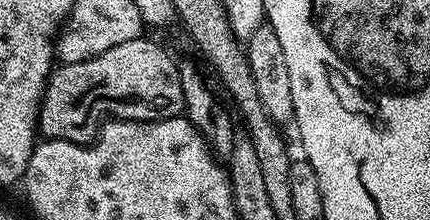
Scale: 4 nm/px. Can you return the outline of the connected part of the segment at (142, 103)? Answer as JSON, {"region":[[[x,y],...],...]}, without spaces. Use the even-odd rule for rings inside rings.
{"region":[[[142,37],[123,41],[107,53],[99,53],[87,61],[61,63],[49,76],[45,95],[41,98],[41,112],[37,115],[40,134],[45,139],[88,145],[97,137],[106,120],[130,119],[136,123],[153,123],[156,119],[176,119],[185,110],[183,85],[179,81],[178,64],[153,39]]]}

